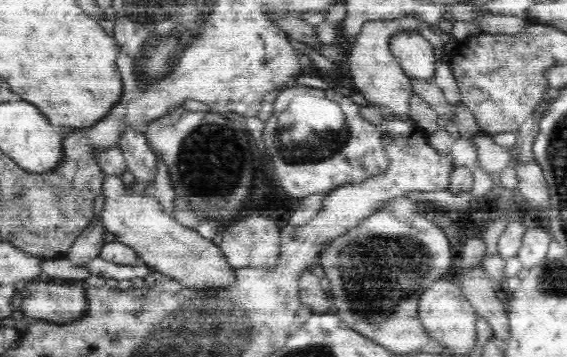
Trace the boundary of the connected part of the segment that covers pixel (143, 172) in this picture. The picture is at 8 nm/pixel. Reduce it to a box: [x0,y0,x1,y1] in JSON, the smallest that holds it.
[119,127,158,186]

